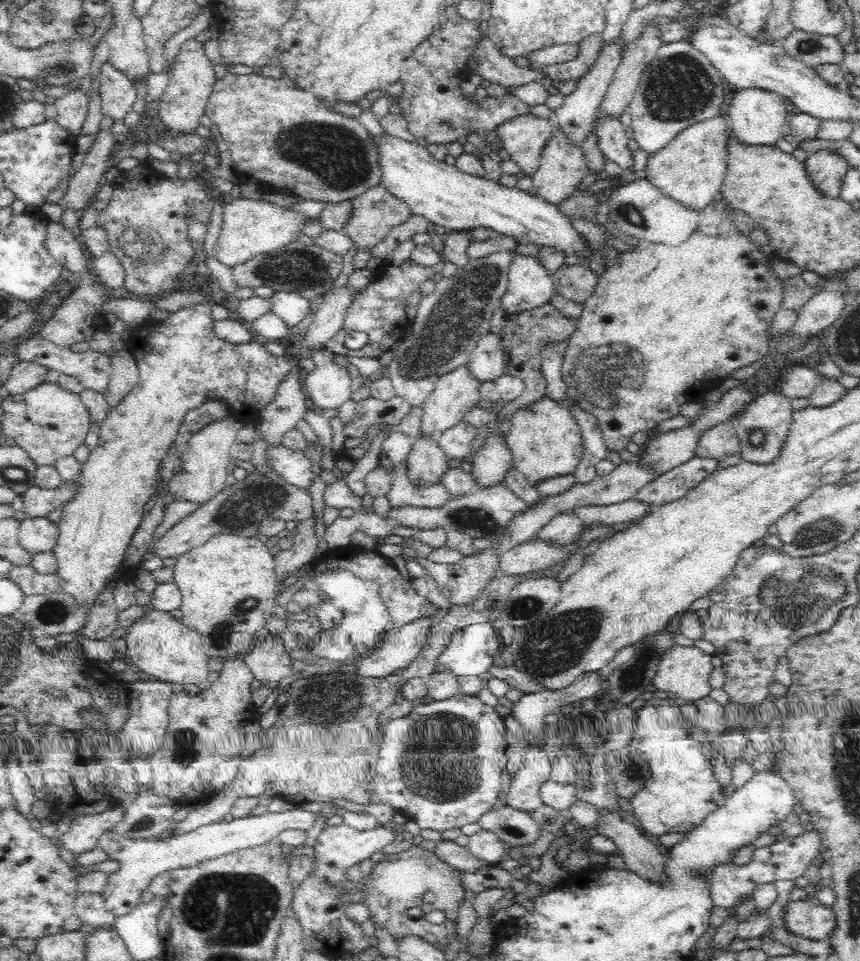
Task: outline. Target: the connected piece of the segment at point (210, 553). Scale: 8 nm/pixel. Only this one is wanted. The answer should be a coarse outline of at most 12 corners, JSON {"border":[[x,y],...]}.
{"border":[[217,534],[179,556],[182,622],[235,658],[277,605],[275,556]]}

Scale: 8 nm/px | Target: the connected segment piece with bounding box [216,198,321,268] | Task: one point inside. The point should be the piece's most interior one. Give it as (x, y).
(251, 228)

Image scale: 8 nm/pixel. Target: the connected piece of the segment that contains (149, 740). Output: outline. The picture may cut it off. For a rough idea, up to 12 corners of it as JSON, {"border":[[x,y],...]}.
{"border":[[172,683],[127,684],[129,718],[114,733],[105,712],[78,710],[96,742],[127,749],[150,790],[168,732]]}

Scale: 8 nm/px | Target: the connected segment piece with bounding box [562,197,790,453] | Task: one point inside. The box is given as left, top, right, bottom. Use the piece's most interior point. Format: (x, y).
(666, 320)

